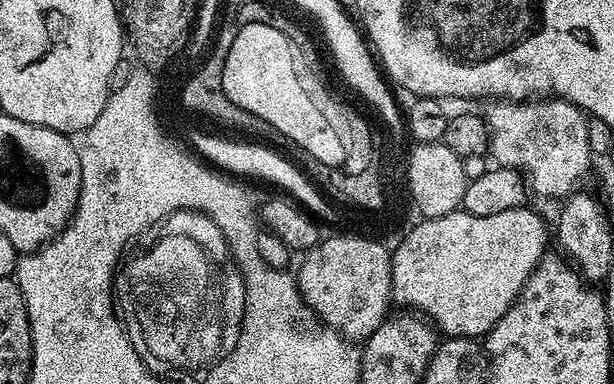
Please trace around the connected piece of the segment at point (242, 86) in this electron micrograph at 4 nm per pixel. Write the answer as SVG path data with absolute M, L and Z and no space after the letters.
M264 23L240 27L224 60L224 92L228 92L228 100L232 100L232 104L240 104L240 108L252 112L252 116L260 116L260 120L264 120L273 133L288 136L288 140L304 148L304 152L320 160L320 164L342 166L346 144L338 146L341 136L330 134L322 116L314 111L314 105L306 102L309 95L304 92L301 80L295 77L292 69L295 47L286 37L287 31L277 30Z

